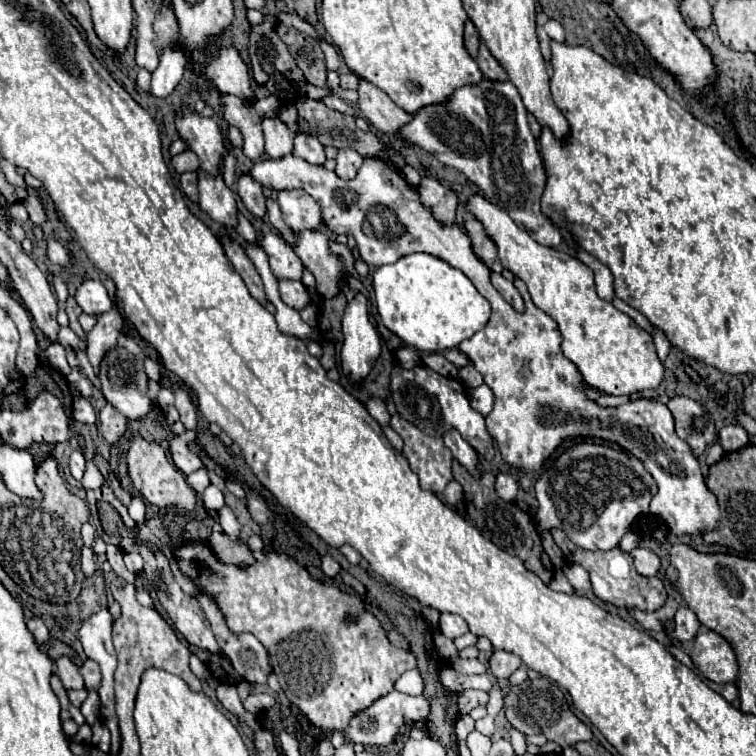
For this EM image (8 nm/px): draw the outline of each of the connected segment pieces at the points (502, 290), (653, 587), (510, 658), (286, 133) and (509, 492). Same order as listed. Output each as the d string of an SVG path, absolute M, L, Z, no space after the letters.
M490 273L490 281L492 281L492 285L498 289L498 293L500 293L516 311L524 311L522 297L520 297L520 293L518 293L518 289L514 287L512 281L504 279L500 273Z
M560 529L552 531L556 545L560 547L560 551L564 553L564 559L568 563L578 563L582 565L588 573L590 573L590 583L592 583L592 591L594 595L604 601L604 603L612 603L616 607L626 607L626 609L640 609L640 611L656 611L664 605L666 601L666 591L662 583L644 583L642 575L634 573L632 567L632 559L628 553L622 553L618 547L610 549L610 551L588 551L582 547L576 547Z
M494 651L488 661L490 673L496 679L508 679L520 665L522 665L520 657L516 657L514 653L508 653L508 651Z
M264 119L262 127L264 127L264 137L266 137L266 153L272 159L280 159L292 153L296 133L292 133L286 125L274 119Z
M500 473L496 477L496 491L504 501L514 501L516 493L518 493L518 483L514 481L512 475L508 473Z

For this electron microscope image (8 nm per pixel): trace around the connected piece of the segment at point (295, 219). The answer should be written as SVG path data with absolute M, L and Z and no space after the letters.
M282 189L276 195L282 219L292 231L318 229L322 223L318 203L304 189Z

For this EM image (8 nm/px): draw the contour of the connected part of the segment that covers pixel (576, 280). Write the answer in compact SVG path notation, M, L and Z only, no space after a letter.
M480 193L468 197L466 209L482 223L484 233L494 241L502 265L528 285L534 305L556 319L564 337L562 353L578 365L590 387L610 395L630 395L660 385L664 367L656 355L652 335L638 327L626 313L596 295L590 267L564 251L536 243L508 217L508 213L494 207Z

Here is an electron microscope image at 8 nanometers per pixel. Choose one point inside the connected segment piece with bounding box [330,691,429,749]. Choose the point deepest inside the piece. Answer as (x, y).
(378, 724)

